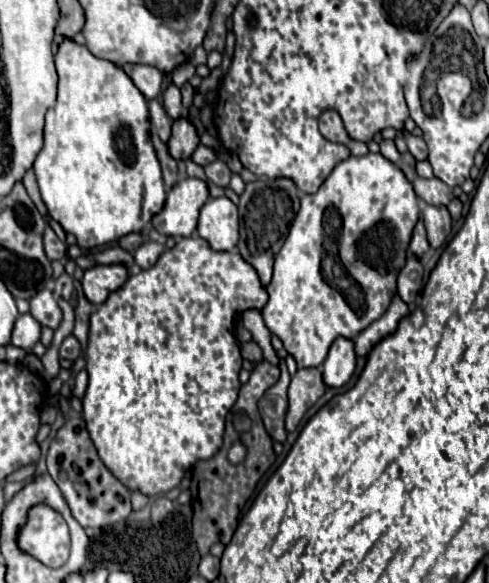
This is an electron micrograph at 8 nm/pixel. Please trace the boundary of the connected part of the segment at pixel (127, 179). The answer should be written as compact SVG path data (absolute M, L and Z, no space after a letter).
M65 39L59 45L59 51L55 55L55 65L57 65L57 73L59 73L59 95L57 95L57 103L55 107L51 107L45 115L45 145L41 149L41 153L35 159L33 171L39 183L39 191L43 197L43 203L47 205L49 215L67 231L73 233L77 237L77 245L81 249L97 249L109 243L115 243L119 237L127 235L127 233L135 233L141 231L153 215L157 215L163 205L165 205L165 187L163 187L163 177L161 177L161 167L157 161L157 155L153 153L153 145L149 139L149 109L147 109L147 101L145 97L141 97L141 93L137 93L137 87L133 85L133 81L129 81L129 77L125 77L125 71L119 69L117 65L113 65L111 61L93 57L89 53L87 47L77 45L71 39Z

